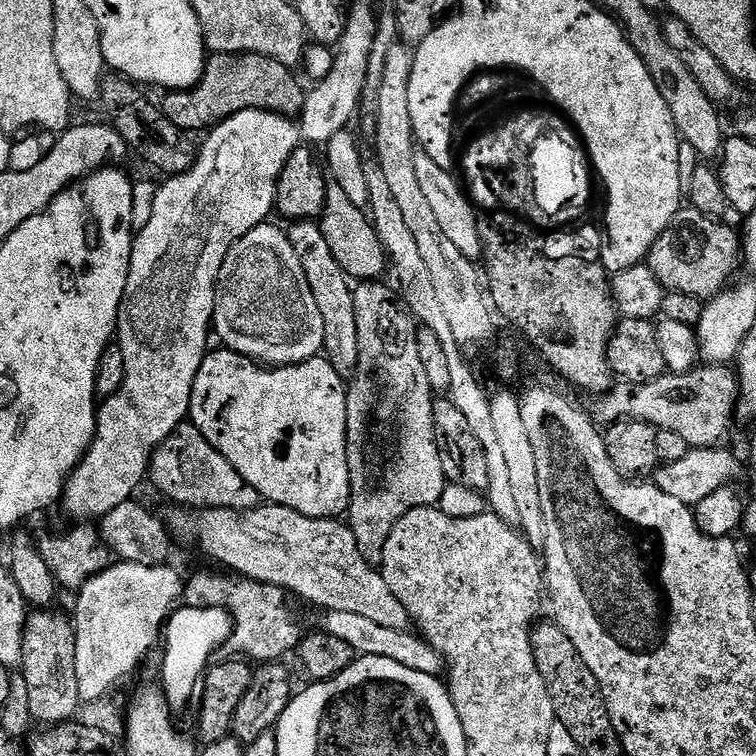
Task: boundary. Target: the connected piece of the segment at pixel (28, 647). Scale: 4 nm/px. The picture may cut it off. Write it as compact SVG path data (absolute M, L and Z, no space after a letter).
M56 610L29 611L24 627L24 645L22 646L22 675L26 678L26 687L30 694L30 714L40 726L66 724L82 707L78 694L78 674L76 673L76 630L71 619L68 620Z

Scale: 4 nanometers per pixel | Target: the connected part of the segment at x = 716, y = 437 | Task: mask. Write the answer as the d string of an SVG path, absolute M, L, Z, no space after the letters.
M708 364L683 374L665 374L648 384L616 382L597 400L600 401L594 416L601 425L618 420L641 420L658 430L680 434L689 448L715 448L725 443L732 428L732 415L737 415L740 382L731 367Z

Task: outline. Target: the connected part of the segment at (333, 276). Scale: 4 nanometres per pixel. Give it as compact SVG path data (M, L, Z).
M297 220L287 225L286 231L290 246L294 246L294 254L298 254L302 262L302 270L306 270L306 282L310 282L314 302L318 302L318 314L322 314L323 355L332 363L337 374L345 378L351 377L358 366L358 318L354 314L354 288L350 278L342 270L342 266L338 266L338 258L334 258L316 220Z

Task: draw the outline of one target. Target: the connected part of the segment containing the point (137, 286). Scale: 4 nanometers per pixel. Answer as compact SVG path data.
M360 4L353 12L347 13L344 21L344 36L339 42L338 51L335 53L335 60L333 62L333 69L330 70L329 76L324 80L319 81L315 85L316 89L309 91L304 97L304 110L298 117L300 128L296 125L295 119L287 116L279 116L276 112L263 112L261 108L251 108L250 110L242 110L238 114L231 116L229 120L224 120L221 124L216 125L207 133L208 136L199 145L196 154L196 163L193 164L190 170L186 170L181 176L167 177L156 190L156 197L154 198L154 210L150 214L150 222L146 222L144 228L139 229L135 233L132 241L132 261L130 262L130 274L126 278L126 290L124 297L120 303L120 320L116 323L116 330L118 333L118 343L122 350L122 358L126 358L126 378L122 382L122 386L112 396L107 397L99 405L96 413L96 437L92 440L92 444L85 452L84 457L80 460L80 464L71 472L67 483L64 485L64 495L62 497L62 505L73 516L73 521L76 522L96 522L103 518L106 514L110 514L110 510L114 510L114 506L122 506L122 502L133 499L137 494L136 491L140 488L140 483L145 483L146 477L149 475L152 466L152 450L159 446L164 439L179 424L185 423L189 419L192 411L192 391L194 390L194 378L198 378L198 370L202 366L204 357L210 351L208 345L208 332L210 336L210 329L213 327L212 315L214 314L214 306L216 305L216 279L222 270L222 262L226 262L226 254L231 248L236 245L236 241L243 238L246 234L250 234L250 230L254 230L259 224L265 223L269 219L268 215L273 215L276 206L276 195L278 194L278 178L282 174L282 170L286 166L286 162L290 158L290 154L296 148L301 147L302 140L300 140L300 132L305 136L307 143L312 146L316 144L323 145L334 134L345 131L349 127L348 124L357 119L358 109L362 104L362 97L364 95L364 83L366 82L366 74L370 66L370 50L372 49L372 40L376 37L376 18L377 13L371 12L366 5Z

